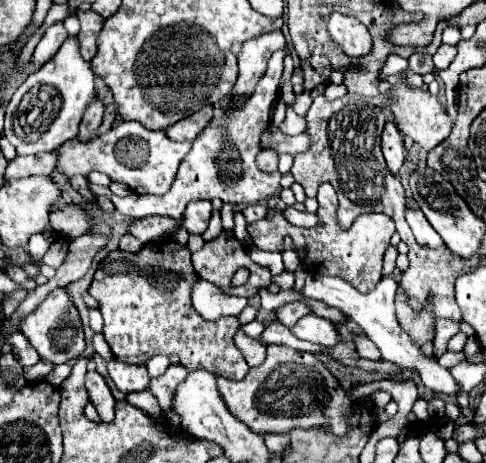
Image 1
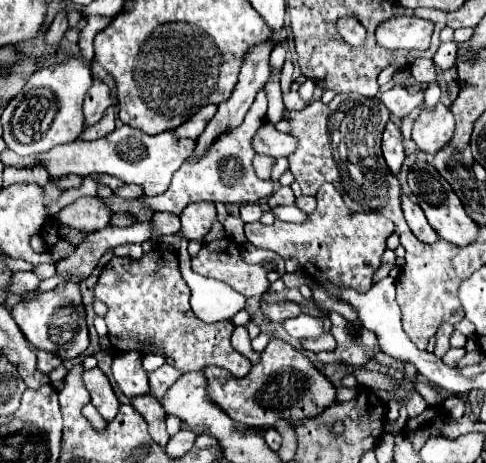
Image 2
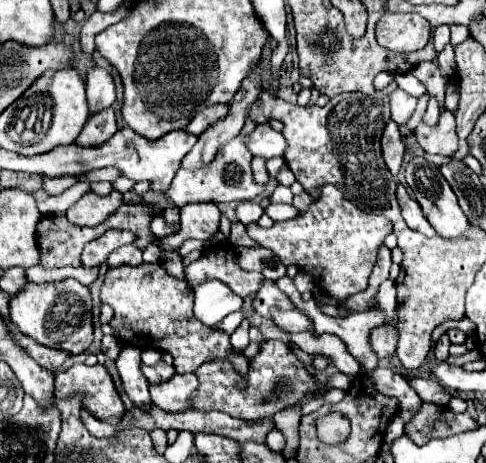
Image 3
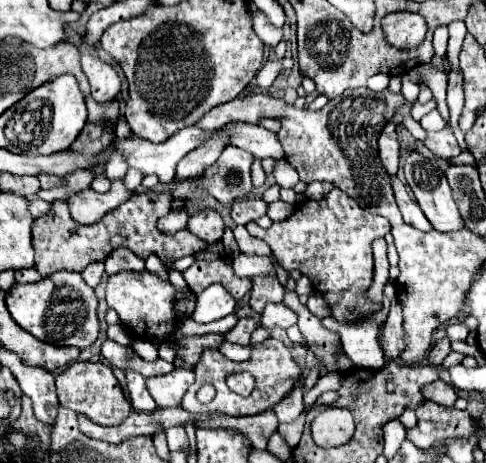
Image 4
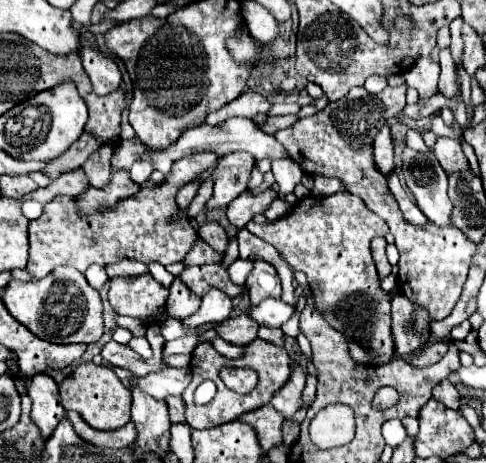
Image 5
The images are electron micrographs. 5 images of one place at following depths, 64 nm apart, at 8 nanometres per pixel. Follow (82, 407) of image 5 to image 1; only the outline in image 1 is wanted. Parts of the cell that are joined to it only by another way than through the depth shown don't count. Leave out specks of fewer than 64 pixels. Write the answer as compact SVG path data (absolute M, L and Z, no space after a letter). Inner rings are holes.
M88 372L86 374L86 390L90 394L90 402L98 410L102 422L112 422L114 420L114 396L106 384L106 380L98 372Z

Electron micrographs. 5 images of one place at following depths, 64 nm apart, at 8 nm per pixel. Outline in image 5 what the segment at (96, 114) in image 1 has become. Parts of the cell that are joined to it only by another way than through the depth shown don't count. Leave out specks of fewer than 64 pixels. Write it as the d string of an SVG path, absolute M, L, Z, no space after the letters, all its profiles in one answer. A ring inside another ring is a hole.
M82 48L80 56L82 56L84 70L88 72L92 86L98 94L104 96L120 86L120 68L114 58L110 58L108 54L96 48Z

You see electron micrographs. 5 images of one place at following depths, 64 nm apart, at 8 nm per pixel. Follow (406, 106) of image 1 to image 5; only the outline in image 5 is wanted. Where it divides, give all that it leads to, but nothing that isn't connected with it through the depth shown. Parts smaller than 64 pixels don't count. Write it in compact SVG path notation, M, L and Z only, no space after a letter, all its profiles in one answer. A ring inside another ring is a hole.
M438 138L436 142L436 158L442 164L442 168L452 174L452 172L466 172L470 170L470 164L462 152L462 146L458 140L452 138Z

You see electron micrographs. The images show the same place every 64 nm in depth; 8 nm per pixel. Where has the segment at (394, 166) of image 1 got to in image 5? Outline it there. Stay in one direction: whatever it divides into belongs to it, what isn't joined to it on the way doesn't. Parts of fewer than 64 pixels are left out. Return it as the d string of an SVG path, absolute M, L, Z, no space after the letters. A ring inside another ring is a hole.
M384 126L376 138L374 138L374 146L372 146L372 154L376 160L376 168L380 168L380 172L384 176L388 176L394 170L394 146L392 146L392 138L390 138L390 128Z

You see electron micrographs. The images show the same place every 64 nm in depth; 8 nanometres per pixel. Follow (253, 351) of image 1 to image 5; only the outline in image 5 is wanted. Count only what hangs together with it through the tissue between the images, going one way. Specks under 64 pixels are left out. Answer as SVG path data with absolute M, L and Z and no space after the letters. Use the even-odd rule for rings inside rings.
M240 314L240 316L226 318L224 322L216 324L214 330L226 342L230 342L234 346L246 346L256 338L258 324L252 318L248 318L246 314Z

